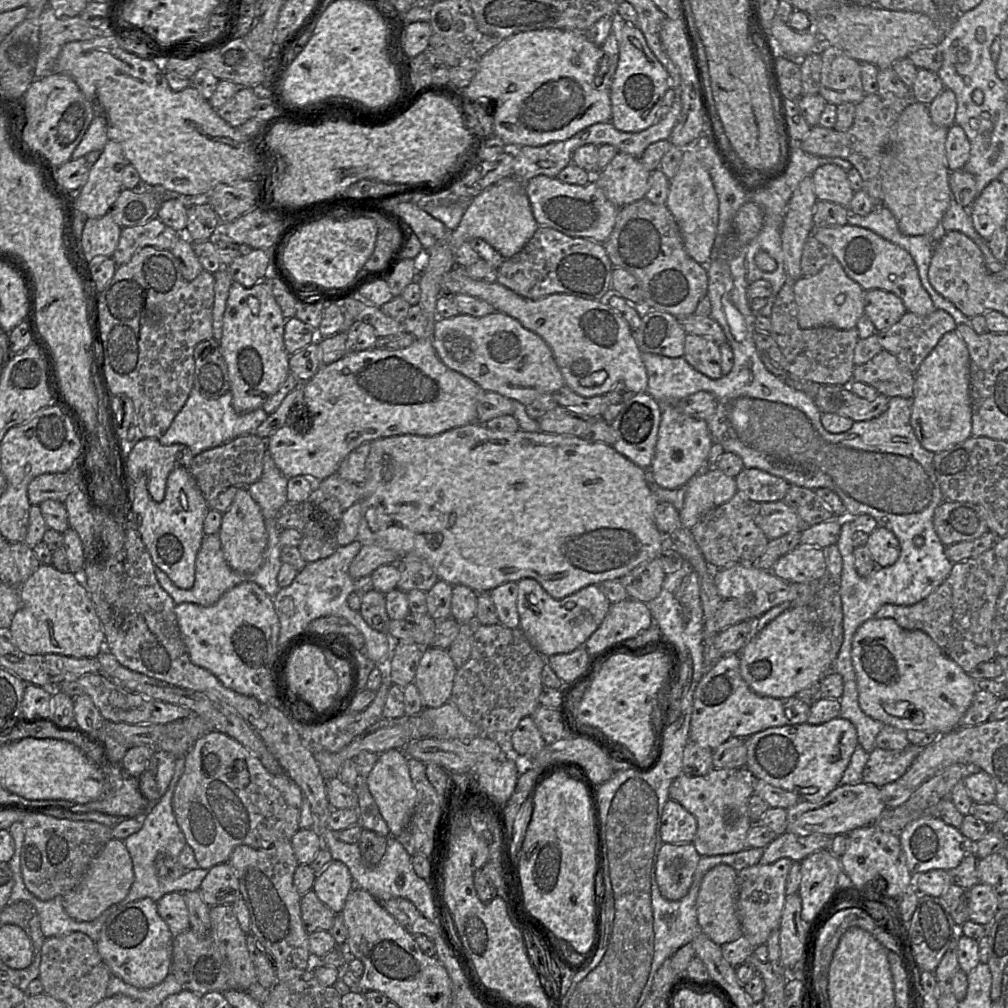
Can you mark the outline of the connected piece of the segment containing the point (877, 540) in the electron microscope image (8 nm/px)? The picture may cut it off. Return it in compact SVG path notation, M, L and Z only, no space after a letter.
M878 526L869 534L865 547L875 562L875 567L891 566L901 552L897 537L887 528Z

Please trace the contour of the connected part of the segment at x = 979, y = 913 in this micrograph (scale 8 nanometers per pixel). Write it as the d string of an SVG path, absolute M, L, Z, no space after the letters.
M979 882L968 889L969 919L988 926L999 909L999 895L992 886L986 883Z

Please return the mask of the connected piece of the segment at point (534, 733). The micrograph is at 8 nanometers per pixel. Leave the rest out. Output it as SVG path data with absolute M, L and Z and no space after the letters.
M531 716L524 717L510 734L510 743L514 754L522 758L535 758L545 747L540 731Z

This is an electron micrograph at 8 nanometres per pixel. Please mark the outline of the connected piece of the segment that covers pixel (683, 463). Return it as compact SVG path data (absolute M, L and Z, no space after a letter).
M672 403L662 405L655 454L647 471L650 471L655 484L672 490L687 484L693 476L705 469L713 441L705 420L680 412Z

